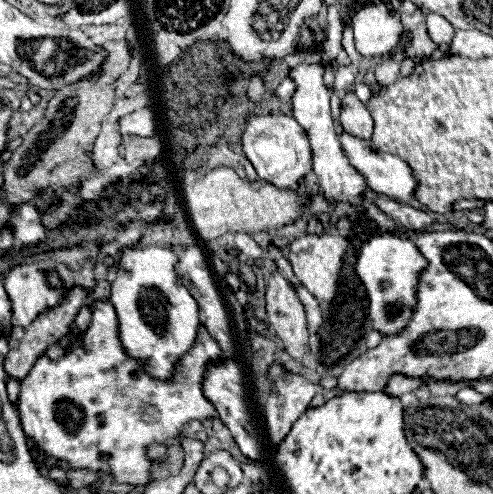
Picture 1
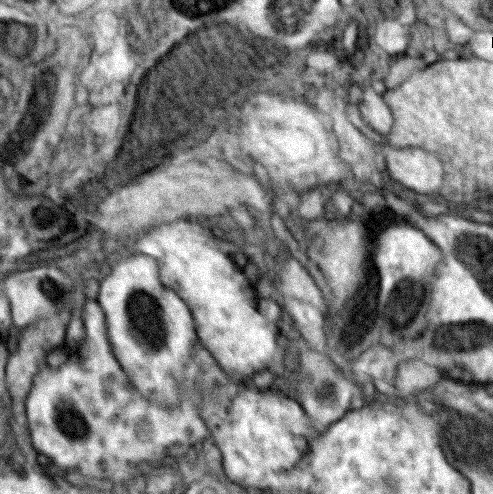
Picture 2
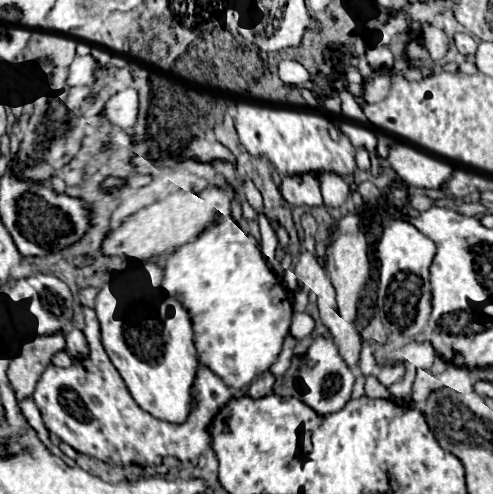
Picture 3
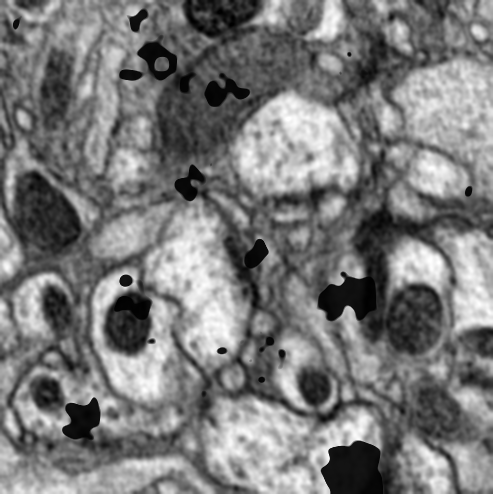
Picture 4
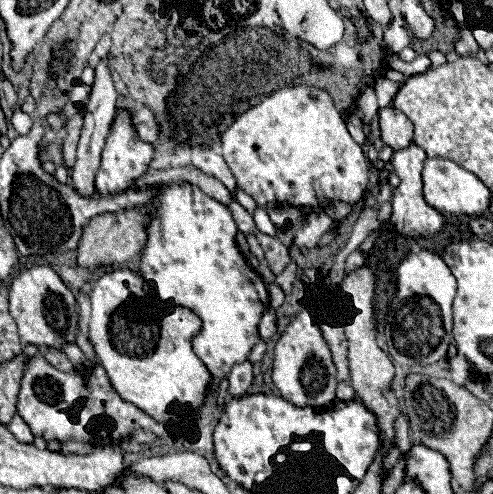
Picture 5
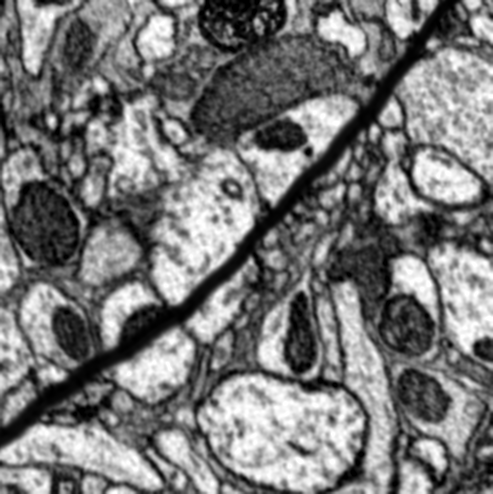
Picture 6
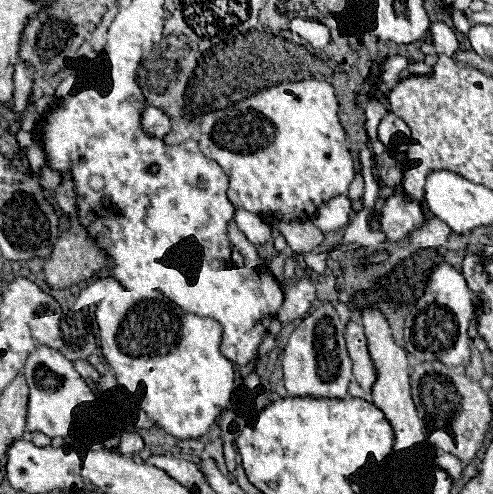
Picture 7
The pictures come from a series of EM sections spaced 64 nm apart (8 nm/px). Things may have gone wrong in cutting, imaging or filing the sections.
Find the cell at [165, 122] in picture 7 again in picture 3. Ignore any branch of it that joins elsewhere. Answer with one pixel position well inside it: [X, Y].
[123, 108]

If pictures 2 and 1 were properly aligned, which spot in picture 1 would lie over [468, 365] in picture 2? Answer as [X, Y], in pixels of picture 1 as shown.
[460, 366]

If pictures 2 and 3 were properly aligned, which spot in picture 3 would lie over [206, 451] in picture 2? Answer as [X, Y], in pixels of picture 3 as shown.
[202, 464]

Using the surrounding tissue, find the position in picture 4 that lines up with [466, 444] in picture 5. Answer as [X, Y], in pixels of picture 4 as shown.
[466, 441]

